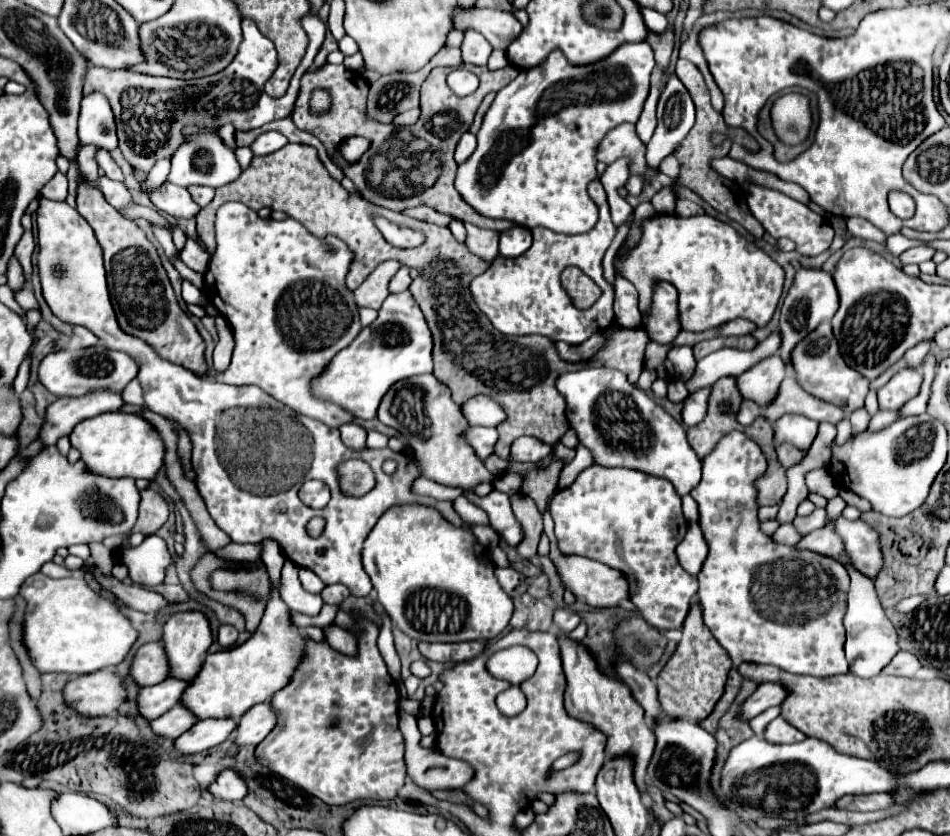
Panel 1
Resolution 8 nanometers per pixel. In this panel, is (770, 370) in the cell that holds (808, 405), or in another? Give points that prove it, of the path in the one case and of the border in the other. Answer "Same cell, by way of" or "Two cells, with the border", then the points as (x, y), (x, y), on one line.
Two cells, with the border (744, 400), (751, 400), (763, 405), (771, 403), (788, 370)

